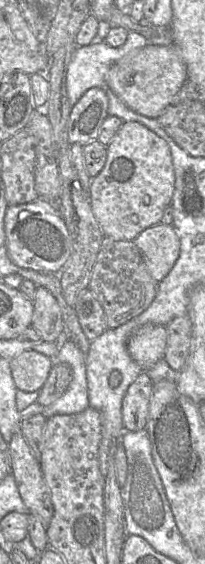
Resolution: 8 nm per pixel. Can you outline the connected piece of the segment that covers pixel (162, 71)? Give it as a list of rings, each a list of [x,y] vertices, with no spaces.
[[[148,44],[131,51],[111,66],[106,89],[113,91],[138,114],[157,118],[174,101],[187,79],[186,65],[174,44]]]

